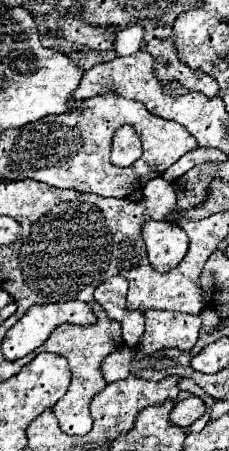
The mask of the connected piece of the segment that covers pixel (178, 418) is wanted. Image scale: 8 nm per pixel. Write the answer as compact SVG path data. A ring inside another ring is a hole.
M187 397L183 401L177 401L177 405L173 407L169 421L177 427L187 429L189 425L193 425L193 421L197 421L201 415L205 413L205 403L199 397Z

